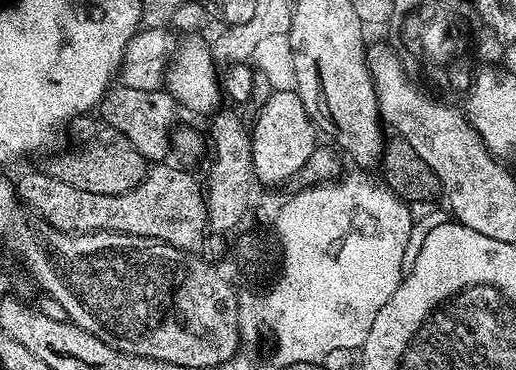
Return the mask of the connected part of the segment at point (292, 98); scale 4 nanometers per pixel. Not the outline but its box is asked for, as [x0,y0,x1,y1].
[249,88,316,187]

